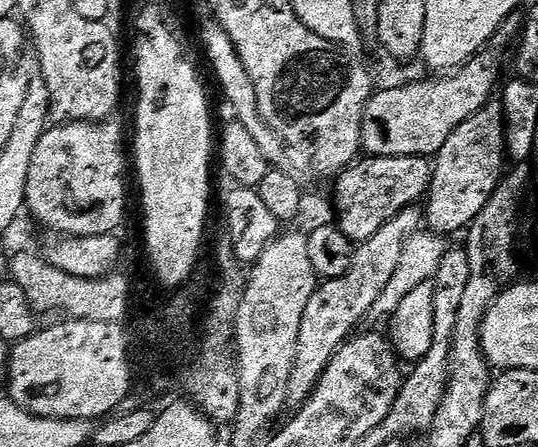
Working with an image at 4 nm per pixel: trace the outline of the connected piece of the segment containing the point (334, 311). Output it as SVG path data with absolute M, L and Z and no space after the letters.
M419 207L403 208L357 247L354 262L350 262L350 270L342 278L325 280L316 287L310 302L306 302L306 314L302 314L302 327L298 329L298 354L294 354L294 370L290 373L290 386L286 386L289 409L299 409L312 397L334 354L361 327L359 324L372 316L374 302L378 302L382 290L394 278L394 270L398 270L402 249L414 234L421 232L424 223L424 213Z

